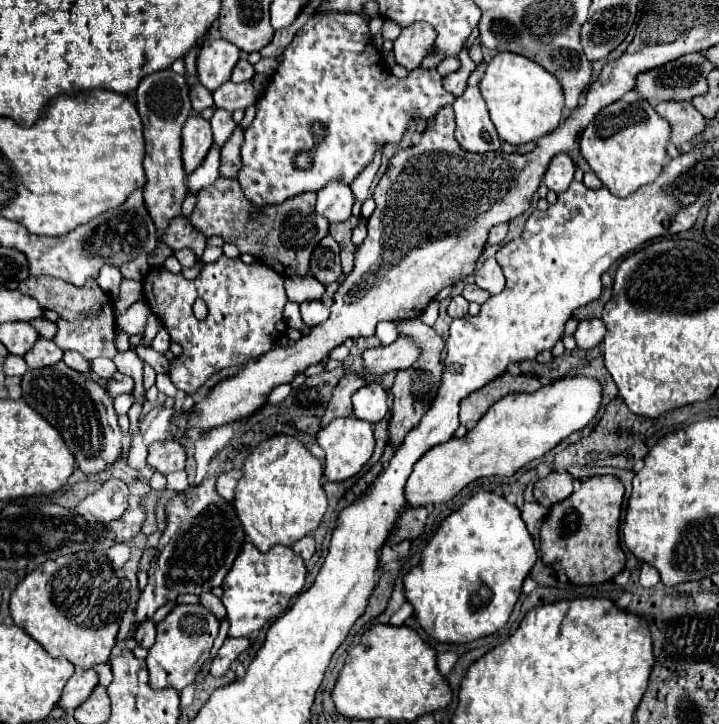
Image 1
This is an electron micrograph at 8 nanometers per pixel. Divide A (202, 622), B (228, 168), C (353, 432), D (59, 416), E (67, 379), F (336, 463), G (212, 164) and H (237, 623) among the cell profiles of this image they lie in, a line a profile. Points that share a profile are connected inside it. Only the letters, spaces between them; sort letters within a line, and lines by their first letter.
A
B
C F
D E
G
H

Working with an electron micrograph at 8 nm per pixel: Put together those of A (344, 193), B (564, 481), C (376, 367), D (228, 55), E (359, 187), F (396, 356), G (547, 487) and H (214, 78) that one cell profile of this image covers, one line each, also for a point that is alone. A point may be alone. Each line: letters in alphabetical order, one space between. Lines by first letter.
A
B G
C F
D H
E

